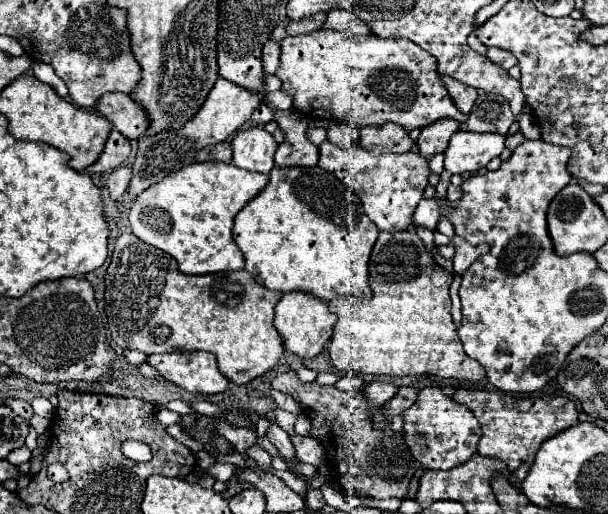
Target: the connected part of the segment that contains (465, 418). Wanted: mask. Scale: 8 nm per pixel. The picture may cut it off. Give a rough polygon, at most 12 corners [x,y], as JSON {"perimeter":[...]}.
{"perimeter":[[423,387],[403,413],[403,441],[425,469],[477,453],[473,411]]}

